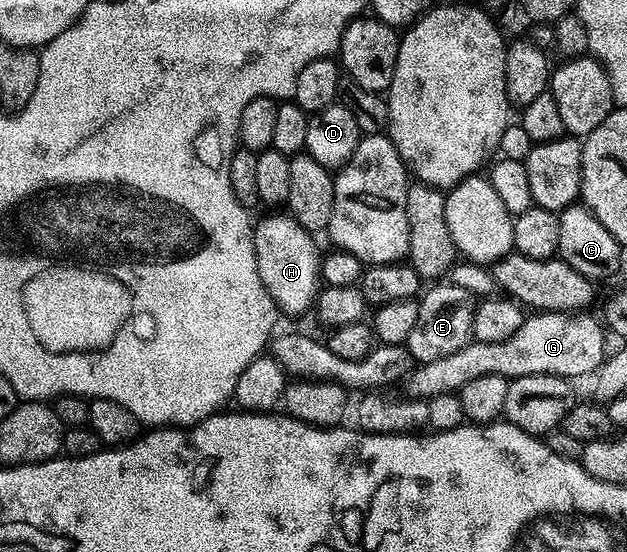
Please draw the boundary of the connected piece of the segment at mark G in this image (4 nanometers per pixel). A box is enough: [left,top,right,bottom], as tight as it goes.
[406,311,606,399]

